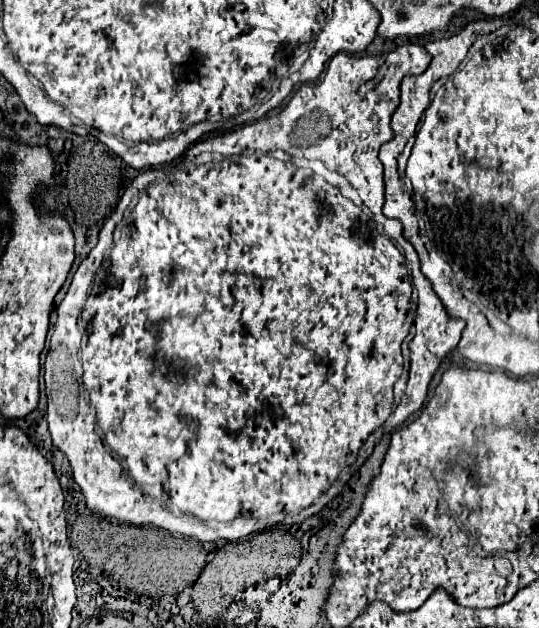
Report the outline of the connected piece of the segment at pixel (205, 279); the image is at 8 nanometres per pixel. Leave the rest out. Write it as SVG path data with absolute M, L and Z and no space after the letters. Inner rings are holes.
M405 44L405 46L399 46L399 48L397 48L397 50L395 50L395 52L389 52L389 54L379 54L379 56L347 56L347 54L337 54L337 56L333 56L333 60L331 60L331 62L329 62L329 66L327 66L327 70L325 70L325 74L323 74L323 76L321 76L321 78L319 78L319 80L317 80L317 82L315 82L315 84L303 84L303 86L301 86L301 88L299 88L299 90L297 90L297 92L295 92L295 94L293 94L293 96L291 96L291 100L289 100L289 102L287 102L287 104L285 104L285 108L283 108L283 110L281 110L281 111L280 111L280 112L275 112L275 114L271 114L271 116L263 116L263 118L261 118L261 120L255 120L255 122L251 122L251 124L245 124L245 126L239 126L239 128L235 128L235 130L233 130L233 132L229 132L229 134L221 134L221 136L217 136L217 138L209 138L209 140L205 140L205 142L197 142L197 144L193 144L193 146L191 146L191 148L189 148L189 152L187 152L187 154L185 154L185 158L183 158L183 160L181 160L181 162L179 162L179 164L175 164L175 166L165 166L165 168L159 168L159 170L145 170L145 172L142 172L142 173L141 173L141 174L139 174L139 175L138 175L138 176L137 176L137 177L136 177L136 178L135 178L135 182L134 182L134 181L133 181L133 183L132 183L132 184L131 184L131 185L130 185L130 187L128 187L128 188L127 188L127 190L126 190L126 191L125 191L125 193L124 193L124 194L123 194L123 196L122 196L122 197L121 197L121 200L120 200L120 201L119 201L119 202L118 202L118 204L117 204L117 207L116 207L116 209L115 209L115 211L114 211L114 212L113 212L113 213L112 213L112 214L111 214L111 216L113 216L113 224L115 224L115 228L116 228L116 226L117 226L117 225L118 225L118 223L119 223L119 222L120 222L120 221L121 221L121 220L122 220L122 219L123 219L123 226L121 226L121 233L120 233L120 234L119 234L119 236L116 236L116 235L115 235L115 234L114 234L114 231L115 231L115 230L113 230L113 236L109 236L109 244L113 244L113 246L111 246L111 248L109 248L109 252L105 252L105 254L103 254L103 252L97 252L97 246L95 246L95 247L94 247L94 248L93 248L93 249L92 249L92 250L91 250L91 251L90 251L90 253L89 253L89 254L88 254L88 256L87 256L87 257L86 257L86 259L85 259L85 260L84 260L84 261L82 261L82 263L81 263L81 272L77 272L77 274L75 274L75 276L73 276L73 282L71 282L71 288L69 288L69 292L67 292L67 296L65 296L65 298L63 298L63 302L61 302L61 304L59 304L59 308L57 308L57 322L55 322L55 330L53 330L53 336L51 336L51 348L49 348L49 352L47 352L47 358L45 358L45 386L47 386L47 390L45 390L45 392L47 392L47 398L49 398L49 410L47 410L47 424L49 424L49 432L51 432L51 438L53 438L53 444L55 444L55 446L57 446L57 448L59 448L59 450L63 450L63 452L65 452L65 456L67 456L67 460L69 460L69 464L71 464L71 470L73 470L73 480L75 480L75 482L77 482L77 484L79 484L79 488L81 488L81 492L83 492L83 496L85 496L85 502L87 502L87 506L89 506L89 508L91 508L91 510L93 510L93 512L101 512L101 514L103 514L103 516L111 516L111 518L117 518L117 520L121 520L121 522L127 522L127 524L135 524L135 526L143 526L143 524L151 524L151 526L157 526L157 528L163 528L163 530L169 530L169 532L179 532L179 534L185 534L185 536L195 536L195 538L197 538L197 540L201 540L201 542L215 542L215 540L221 540L221 539L223 539L223 540L228 540L228 541L235 541L235 540L238 540L238 539L240 539L240 538L243 538L243 537L246 537L246 536L247 536L247 534L253 534L253 532L259 532L259 530L265 530L265 528L271 528L271 526L277 526L277 524L289 524L289 520L293 520L293 524L297 524L297 523L302 523L302 522L303 522L303 520L307 520L307 518L309 518L309 516L313 516L313 514L317 514L317 512L319 512L319 510L321 510L321 508L323 508L323 506L325 506L325 504L327 504L327 502L329 502L329 498L325 498L325 496L323 496L323 494L325 494L325 492L329 492L329 488L331 488L331 486L333 486L333 482L335 482L335 480L337 480L337 476L339 476L339 474L341 474L341 470L343 470L343 468L347 468L347 466L351 466L351 464L353 464L353 462L355 462L355 460L357 460L357 456L359 456L359 450L361 450L361 446L363 446L363 444L365 444L365 440L367 440L367 438L369 438L369 436L371 436L371 432L373 432L373 430L377 430L377 428L379 428L379 426L381 426L381 424L383 424L383 422L385 422L385 418L387 418L387 416L389 416L389 412L391 412L391 410L393 410L393 398L395 398L395 396L393 396L393 386L395 386L395 382L397 382L397 378L399 378L399 376L401 376L401 372L403 372L403 356L401 356L401 344L403 344L403 340L405 340L405 338L407 338L407 334L409 334L409 330L411 330L411 326L413 326L413 310L411 310L411 285L412 285L412 283L411 283L411 280L413 280L413 285L412 285L412 286L413 286L413 288L414 288L414 286L415 286L415 288L417 288L417 291L416 291L416 293L417 293L417 294L419 294L419 304L417 304L417 320L415 320L415 338L413 338L413 342L411 342L411 370L409 370L409 384L407 384L407 390L405 390L405 394L403 394L403 398L401 398L401 400L399 400L399 404L397 404L397 408L395 408L395 410L393 410L393 416L391 416L391 418L389 418L389 422L387 422L387 424L389 424L389 428L395 428L395 426L401 426L401 424L403 424L403 422L405 422L405 420L407 420L407 418L409 418L409 416L411 416L411 414L413 414L413 412L417 412L417 410L419 410L419 408L421 408L421 404L423 404L423 400L425 400L425 396L427 396L427 392L429 392L429 384L431 384L431 378L433 378L433 374L435 374L435 372L437 372L437 368L439 368L439 364L441 364L441 362L443 362L443 358L445 358L445 356L449 356L449 354L451 354L451 352L453 352L453 350L455 350L455 348L457 348L457 344L459 344L459 340L461 340L461 332L463 332L463 328L465 328L465 322L463 322L463 320L453 320L453 318L449 318L449 316L447 316L447 314L445 314L445 308L443 308L443 304L441 304L441 300L439 300L439 298L437 298L437 294L435 294L435 292L433 292L433 288L431 288L431 284L429 284L429 280L427 280L427 278L425 278L425 276L423 276L423 274L421 274L421 270L419 270L419 258L417 258L417 252L415 252L415 248L413 248L413 246L411 246L411 244L409 244L409 242L407 242L407 240L405 240L405 236L403 236L403 226L402 226L402 224L401 224L401 223L400 223L400 222L399 222L399 221L398 221L398 220L396 220L396 219L390 219L390 218L387 218L387 217L386 217L386 216L385 216L385 215L384 215L384 214L383 214L383 212L381 212L381 210L383 210L383 202L385 202L385 200L383 200L383 164L381 164L381 162L379 162L379 158L377 158L377 152L379 152L379 148L381 148L381 144L383 144L383 142L387 142L387 140L391 140L391 126L389 126L389 122L391 122L391 112L393 112L393 110L395 110L395 108L397 108L397 104L399 104L399 84L401 84L401 80L403 80L403 76L409 76L409 74L421 74L421 72L425 72L425 70L427 70L427 66L429 66L429 62L431 62L431 56L429 56L429 52L427 52L427 50L425 50L425 48L423 48L423 46L419 46L419 44ZM142 190L143 190L143 192L141 192L141 194L139 194L139 200L137 200L137 204L135 204L135 206L133 206L133 208L129 208L129 210L127 210L127 208L128 208L128 207L129 207L129 205L130 205L130 202L131 202L131 199L132 199L132 196L134 196L134 195L135 195L135 194L137 194L137 193L138 193L138 192L140 192L140 191L142 191ZM77 316L79 316L79 317L78 317L78 320L81 320L81 322L83 322L83 324L85 324L85 332L84 332L84 335L83 335L83 337L82 337L82 340L81 340L81 330L79 330L79 324L77 324ZM81 364L83 364L83 384L85 384L85 388L87 388L87 392L89 392L89 400L91 400L91 404L89 404L89 400L81 400ZM189 370L198 370L198 371L197 371L197 372L195 372L195 374L194 374L194 375L192 375L192 374L191 374L191 375L190 375L190 374L189 374ZM304 508L305 508L305 512L297 512L297 516L289 516L289 512L285 512L285 510L292 510L292 511L290 511L290 512L292 512L292 513L294 513L294 512L295 512L295 511L293 511L293 510L296 510L296 511L297 511L297 510L302 510L302 509L304 509Z

